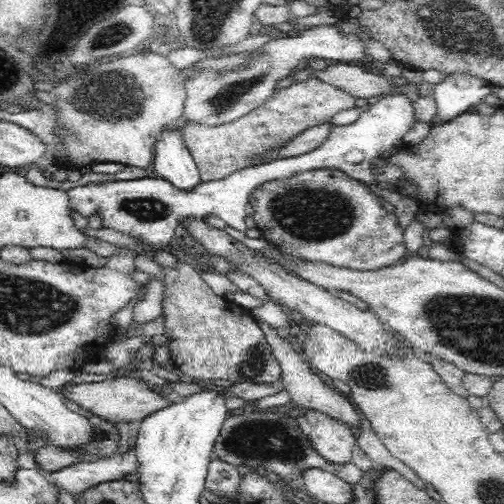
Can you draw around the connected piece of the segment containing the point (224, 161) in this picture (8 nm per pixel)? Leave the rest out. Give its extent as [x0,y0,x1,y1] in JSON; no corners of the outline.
[179,76,355,183]

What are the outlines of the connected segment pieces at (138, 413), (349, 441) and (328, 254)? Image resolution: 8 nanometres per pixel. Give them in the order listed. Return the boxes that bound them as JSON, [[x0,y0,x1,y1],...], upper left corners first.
[[60,377,169,423],[297,409,355,465],[247,167,408,271]]

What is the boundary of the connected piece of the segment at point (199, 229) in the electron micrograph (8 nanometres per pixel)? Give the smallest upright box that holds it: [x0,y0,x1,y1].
[180,219,248,255]

